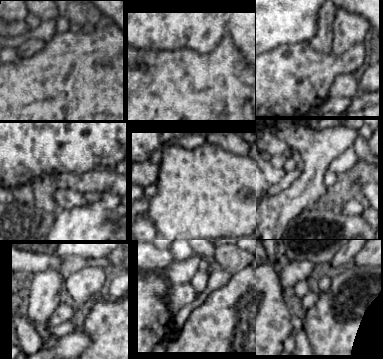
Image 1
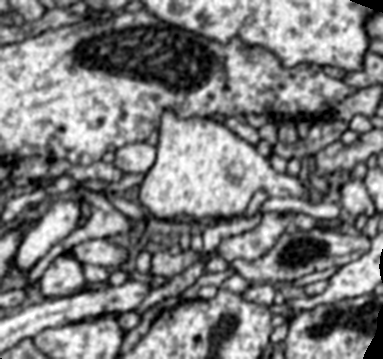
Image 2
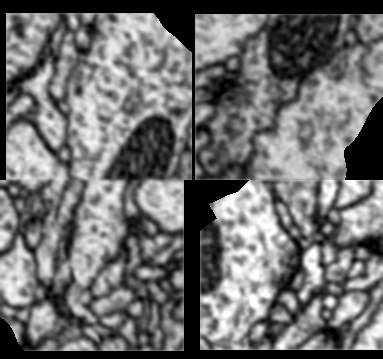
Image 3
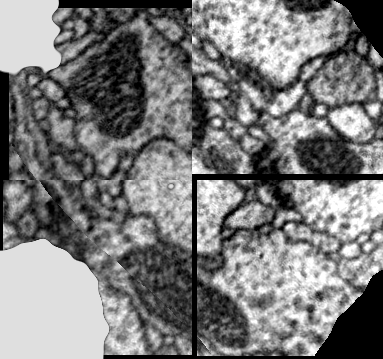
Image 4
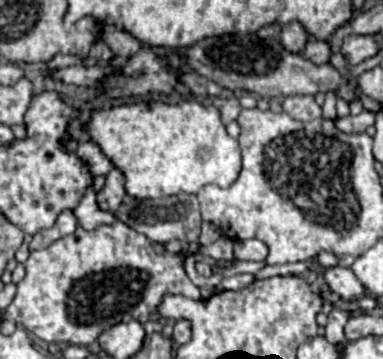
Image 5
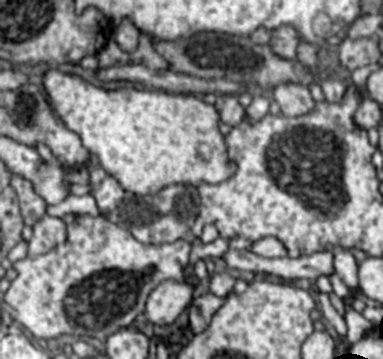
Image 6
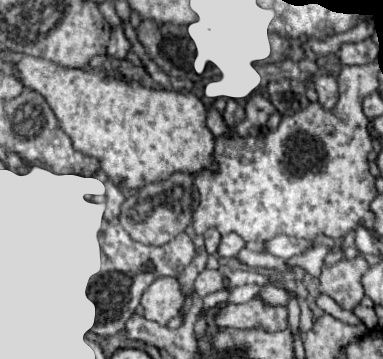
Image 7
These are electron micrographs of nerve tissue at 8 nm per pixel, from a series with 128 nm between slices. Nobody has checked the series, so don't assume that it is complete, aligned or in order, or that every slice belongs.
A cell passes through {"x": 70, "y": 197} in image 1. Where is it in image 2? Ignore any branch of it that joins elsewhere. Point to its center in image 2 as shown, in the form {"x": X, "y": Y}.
{"x": 105, "y": 222}

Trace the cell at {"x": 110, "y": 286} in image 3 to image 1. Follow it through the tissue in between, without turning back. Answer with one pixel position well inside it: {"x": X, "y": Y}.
{"x": 209, "y": 193}

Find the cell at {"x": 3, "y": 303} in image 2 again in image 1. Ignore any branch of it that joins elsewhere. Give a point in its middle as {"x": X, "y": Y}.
{"x": 64, "y": 313}

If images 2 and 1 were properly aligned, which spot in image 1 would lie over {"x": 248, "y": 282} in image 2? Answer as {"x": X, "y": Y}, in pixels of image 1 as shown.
{"x": 260, "y": 268}

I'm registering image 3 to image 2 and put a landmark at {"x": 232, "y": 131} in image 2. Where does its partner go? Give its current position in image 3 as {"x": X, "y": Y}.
{"x": 212, "y": 62}

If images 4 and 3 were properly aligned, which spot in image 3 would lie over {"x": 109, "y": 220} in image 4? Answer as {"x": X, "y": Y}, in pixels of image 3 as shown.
{"x": 245, "y": 79}

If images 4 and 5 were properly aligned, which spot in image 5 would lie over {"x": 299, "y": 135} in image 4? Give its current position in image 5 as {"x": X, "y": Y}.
{"x": 142, "y": 288}

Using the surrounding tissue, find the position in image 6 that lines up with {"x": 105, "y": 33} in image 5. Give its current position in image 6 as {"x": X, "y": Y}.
{"x": 105, "y": 33}

